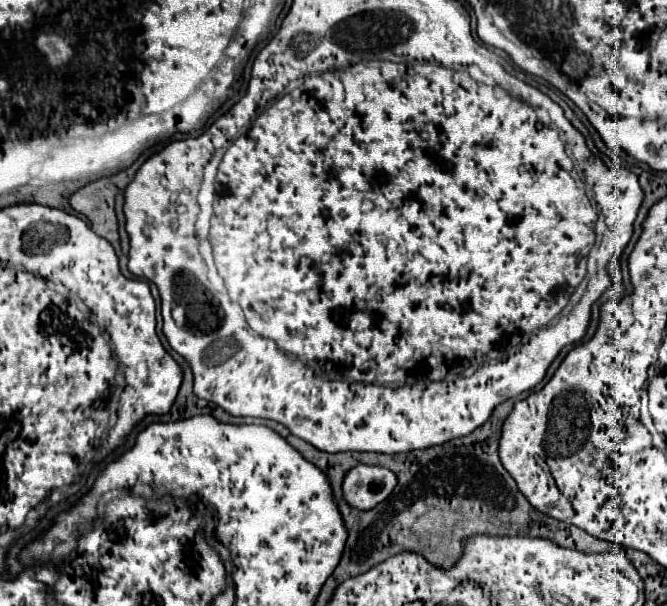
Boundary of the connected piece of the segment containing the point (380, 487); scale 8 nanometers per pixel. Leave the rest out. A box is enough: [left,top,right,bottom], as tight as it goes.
[344,465,396,509]

